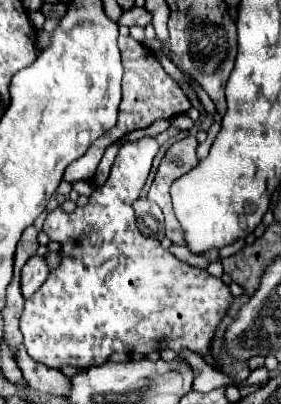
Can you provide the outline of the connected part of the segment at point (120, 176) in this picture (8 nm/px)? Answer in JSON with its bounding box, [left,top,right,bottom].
[19,137,233,369]

